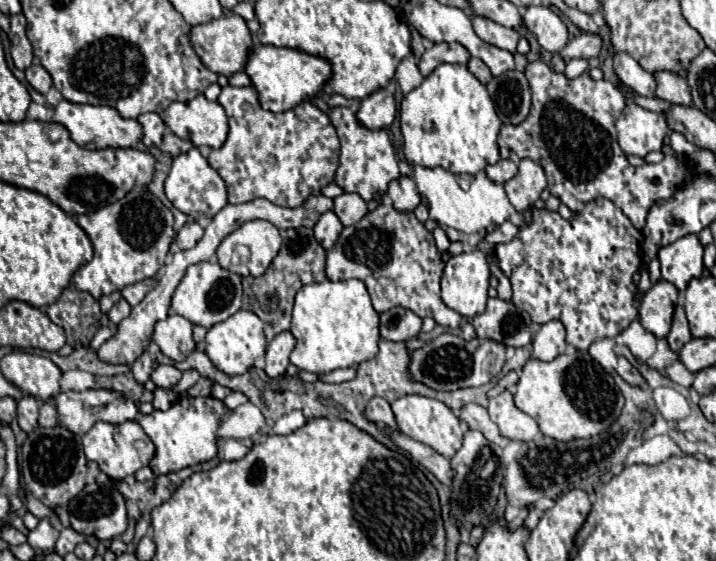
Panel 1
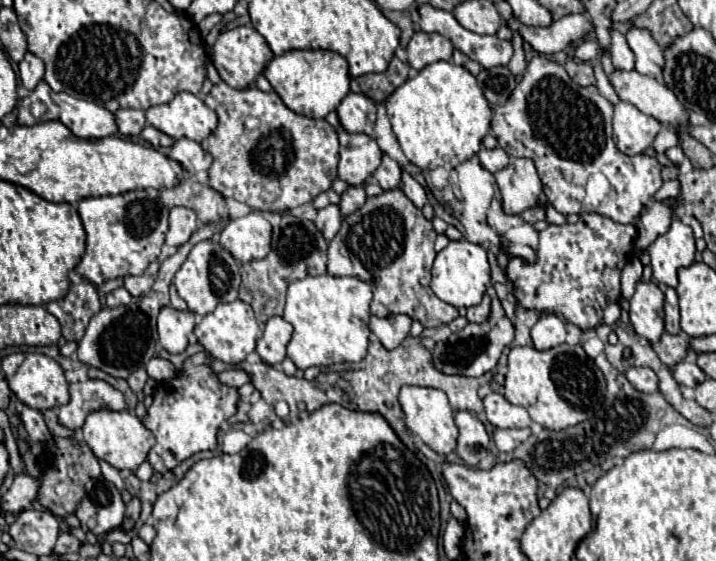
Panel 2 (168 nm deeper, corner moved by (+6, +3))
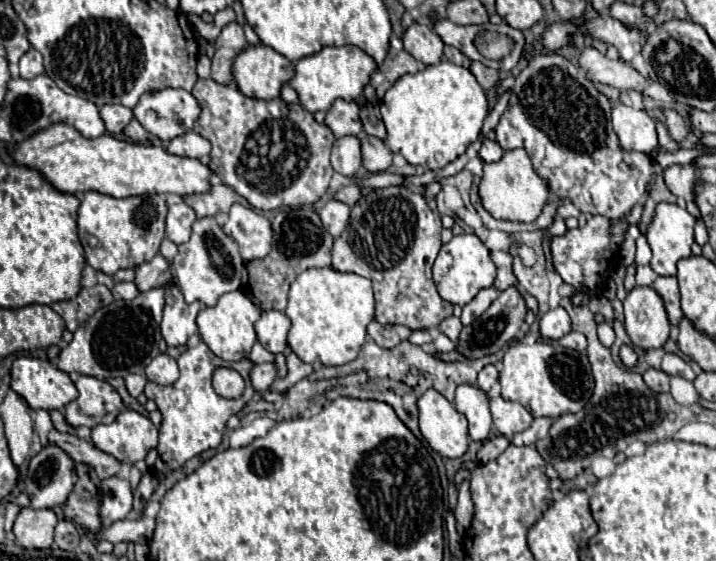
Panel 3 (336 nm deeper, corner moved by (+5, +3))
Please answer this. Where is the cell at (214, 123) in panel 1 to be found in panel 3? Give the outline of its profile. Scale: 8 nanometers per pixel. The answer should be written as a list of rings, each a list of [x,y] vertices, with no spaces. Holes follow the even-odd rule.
[[[159,89],[145,93],[133,107],[135,119],[157,139],[171,141],[187,133],[199,117],[197,99],[183,89]]]

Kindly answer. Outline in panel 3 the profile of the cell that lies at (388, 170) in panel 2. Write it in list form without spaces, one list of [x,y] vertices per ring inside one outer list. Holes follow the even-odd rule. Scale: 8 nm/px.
[[[373,135],[361,137],[361,155],[363,155],[363,167],[371,173],[385,171],[391,165],[391,151],[385,147],[385,143]]]

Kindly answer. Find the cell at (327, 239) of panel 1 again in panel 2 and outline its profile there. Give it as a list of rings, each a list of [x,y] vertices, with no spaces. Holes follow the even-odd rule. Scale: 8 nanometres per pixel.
[[[328,205],[328,207],[320,209],[316,215],[316,221],[314,221],[316,229],[326,237],[326,241],[334,239],[334,235],[340,229],[340,223],[342,223],[342,217],[338,211],[338,205]]]

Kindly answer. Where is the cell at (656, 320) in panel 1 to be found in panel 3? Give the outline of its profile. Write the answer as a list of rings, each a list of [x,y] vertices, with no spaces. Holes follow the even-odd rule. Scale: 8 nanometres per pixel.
[[[635,287],[623,301],[625,331],[635,347],[663,347],[671,335],[671,325],[659,293],[653,287]]]

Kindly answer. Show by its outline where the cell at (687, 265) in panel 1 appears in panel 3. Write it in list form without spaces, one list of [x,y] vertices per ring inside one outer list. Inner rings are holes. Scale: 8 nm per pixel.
[[[659,203],[655,207],[653,219],[645,231],[647,243],[653,251],[651,257],[651,269],[657,275],[675,275],[677,269],[677,261],[683,257],[691,255],[691,245],[693,245],[693,225],[695,225],[695,217],[691,217],[691,213],[687,213],[687,209],[679,203]]]

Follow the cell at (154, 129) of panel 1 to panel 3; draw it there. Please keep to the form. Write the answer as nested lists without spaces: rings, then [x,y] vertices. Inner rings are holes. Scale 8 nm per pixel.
[[[103,105],[103,107],[99,107],[99,117],[103,119],[105,129],[109,133],[117,135],[133,119],[133,113],[131,113],[131,109],[123,107],[123,105]]]

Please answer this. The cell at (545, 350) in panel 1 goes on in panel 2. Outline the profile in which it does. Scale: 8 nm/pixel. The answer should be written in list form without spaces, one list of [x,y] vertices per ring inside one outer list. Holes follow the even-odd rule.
[[[542,315],[538,323],[532,327],[532,341],[534,349],[546,351],[556,345],[562,345],[566,337],[566,325],[556,315]]]

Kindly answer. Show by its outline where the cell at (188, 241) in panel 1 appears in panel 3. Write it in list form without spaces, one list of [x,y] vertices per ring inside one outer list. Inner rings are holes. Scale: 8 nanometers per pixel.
[[[173,203],[169,205],[169,213],[167,213],[167,237],[181,245],[189,241],[191,235],[191,225],[195,221],[195,211],[187,205],[187,203]]]

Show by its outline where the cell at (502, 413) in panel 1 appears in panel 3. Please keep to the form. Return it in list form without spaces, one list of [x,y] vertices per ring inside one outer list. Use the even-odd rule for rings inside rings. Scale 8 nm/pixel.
[[[503,397],[491,399],[491,413],[493,413],[493,425],[497,431],[505,437],[513,437],[515,433],[527,429],[533,421],[529,411],[515,401],[505,401]]]

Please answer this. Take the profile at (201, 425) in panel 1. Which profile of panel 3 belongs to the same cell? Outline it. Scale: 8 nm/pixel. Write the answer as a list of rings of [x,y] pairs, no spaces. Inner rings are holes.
[[[201,341],[195,347],[187,347],[181,355],[179,355],[179,369],[181,375],[179,379],[169,385],[155,385],[155,383],[147,383],[145,385],[145,395],[147,399],[153,399],[163,415],[163,423],[159,429],[159,457],[161,461],[169,467],[169,469],[179,469],[183,467],[191,457],[207,451],[207,449],[215,449],[221,445],[223,439],[223,431],[227,425],[227,419],[235,413],[239,413],[253,397],[253,387],[249,381],[249,373],[253,369],[253,361],[251,359],[241,359],[237,363],[227,363],[227,367],[239,371],[247,383],[243,397],[239,399],[223,399],[219,397],[213,387],[211,387],[211,375],[215,371],[215,367],[221,367],[221,359],[211,353],[211,349]]]

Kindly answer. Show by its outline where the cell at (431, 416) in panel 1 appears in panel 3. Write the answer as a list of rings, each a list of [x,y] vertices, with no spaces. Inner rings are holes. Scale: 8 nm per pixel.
[[[429,389],[417,401],[419,427],[429,445],[449,459],[463,457],[469,447],[467,419],[435,389]]]

